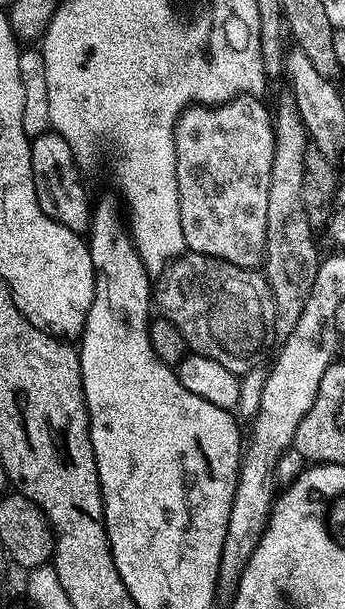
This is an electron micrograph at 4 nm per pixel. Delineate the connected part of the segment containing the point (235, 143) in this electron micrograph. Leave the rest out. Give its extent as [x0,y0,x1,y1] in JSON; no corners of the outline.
[175,97,275,268]

